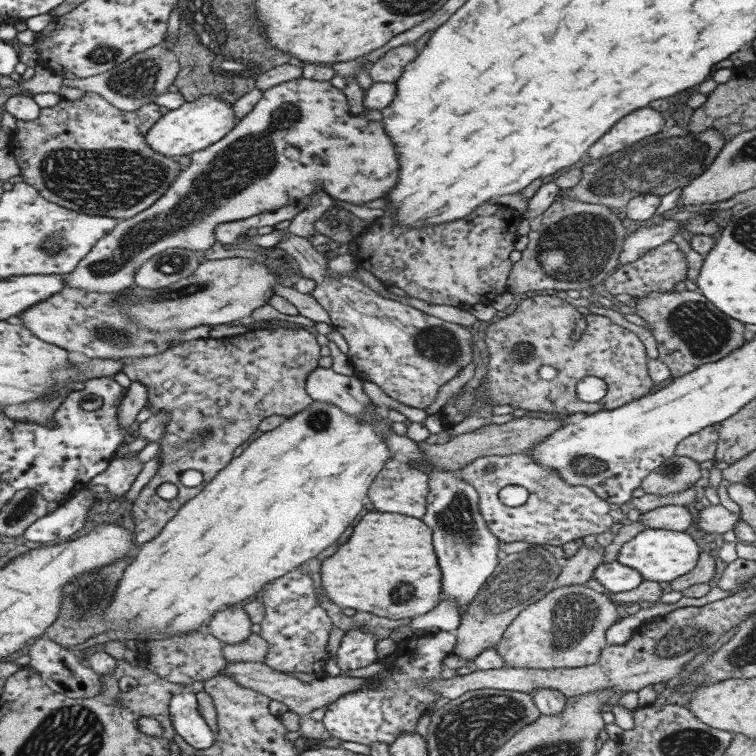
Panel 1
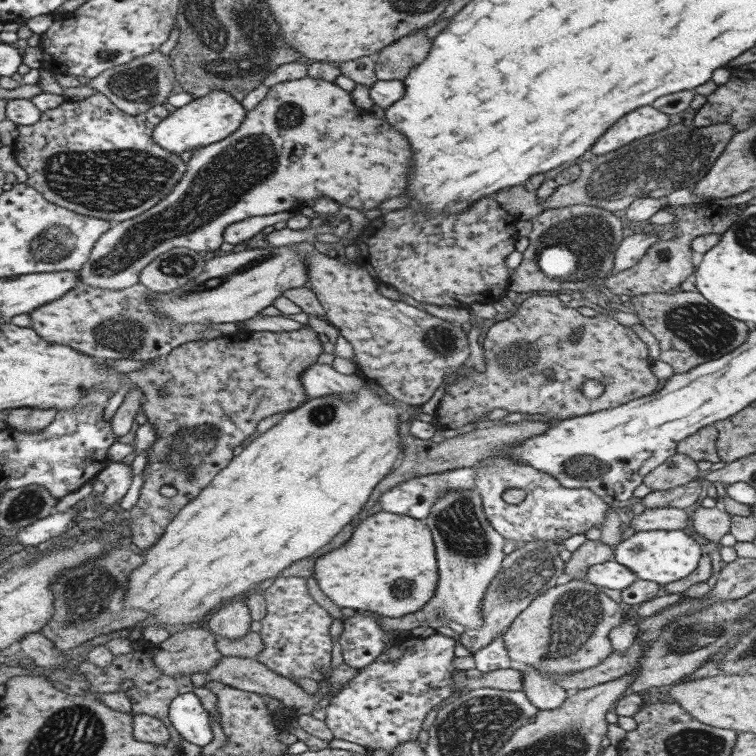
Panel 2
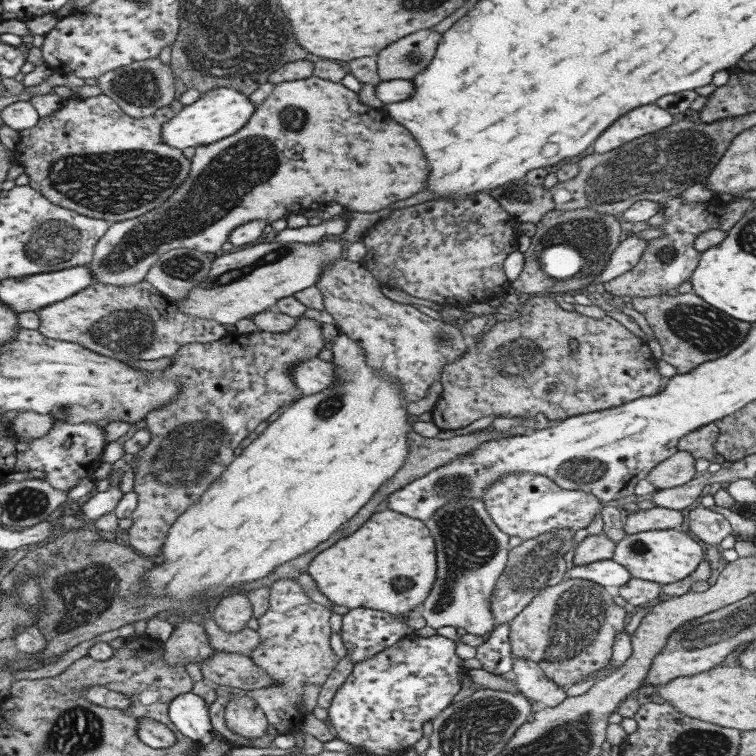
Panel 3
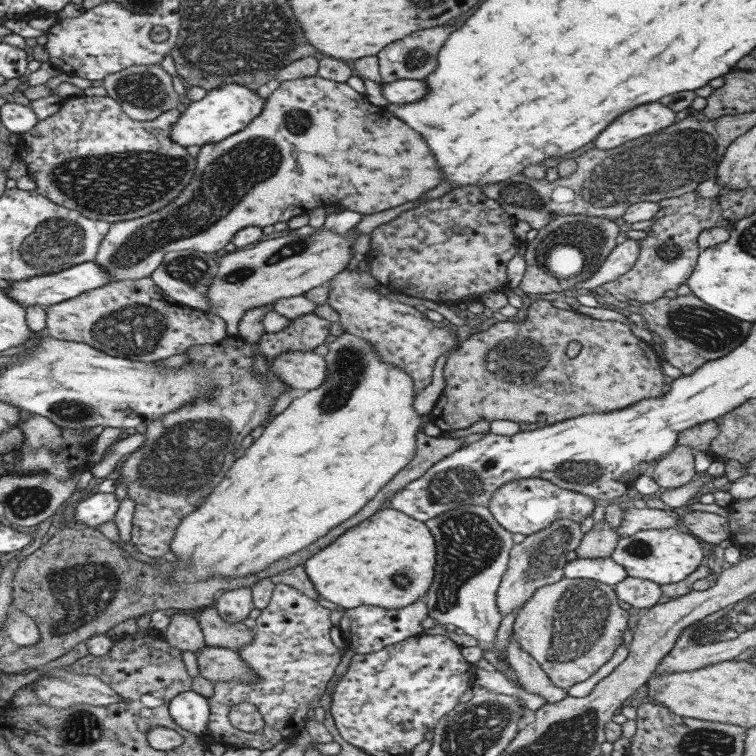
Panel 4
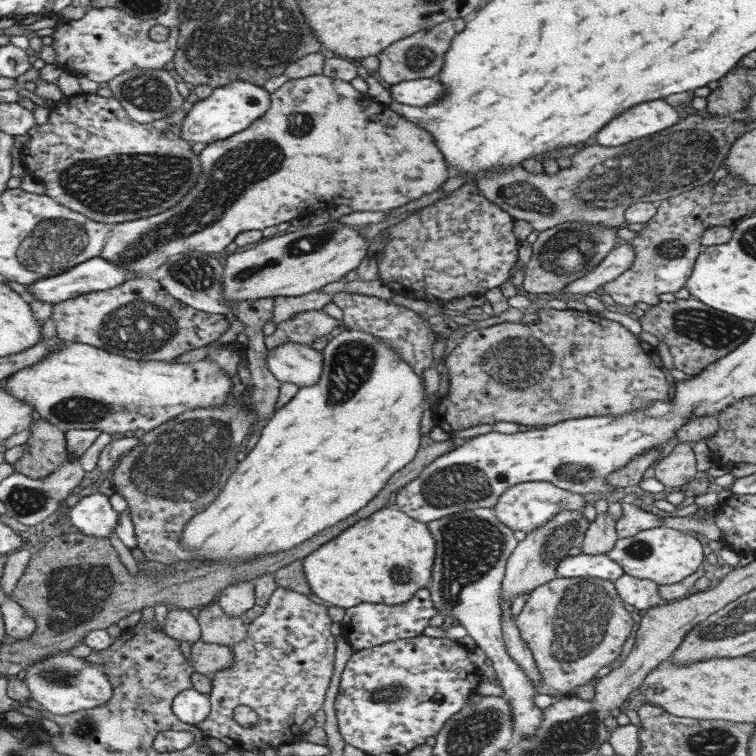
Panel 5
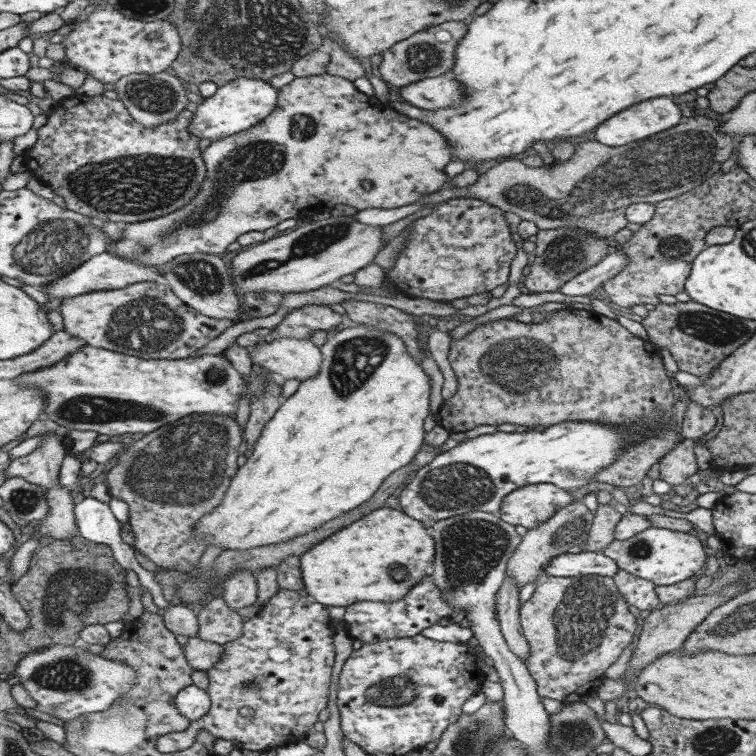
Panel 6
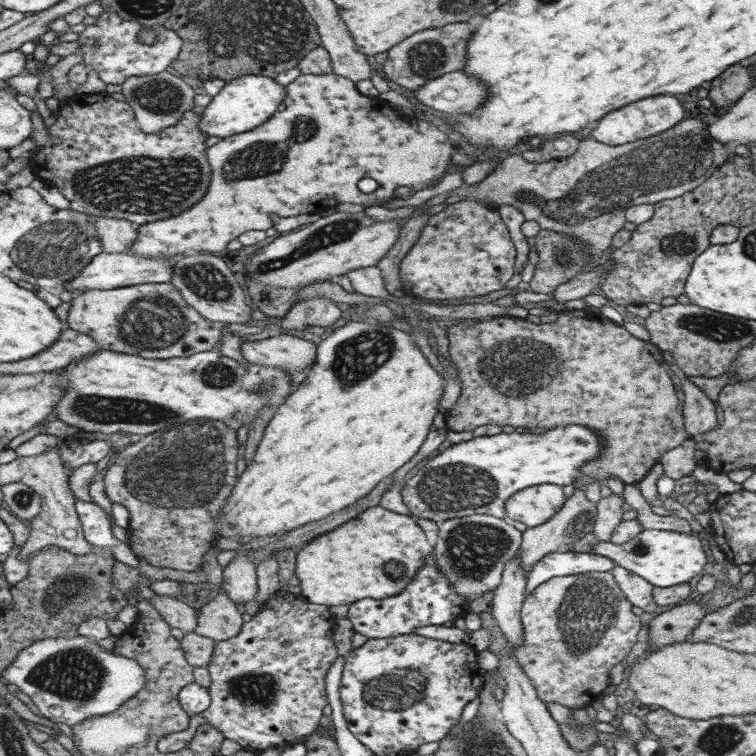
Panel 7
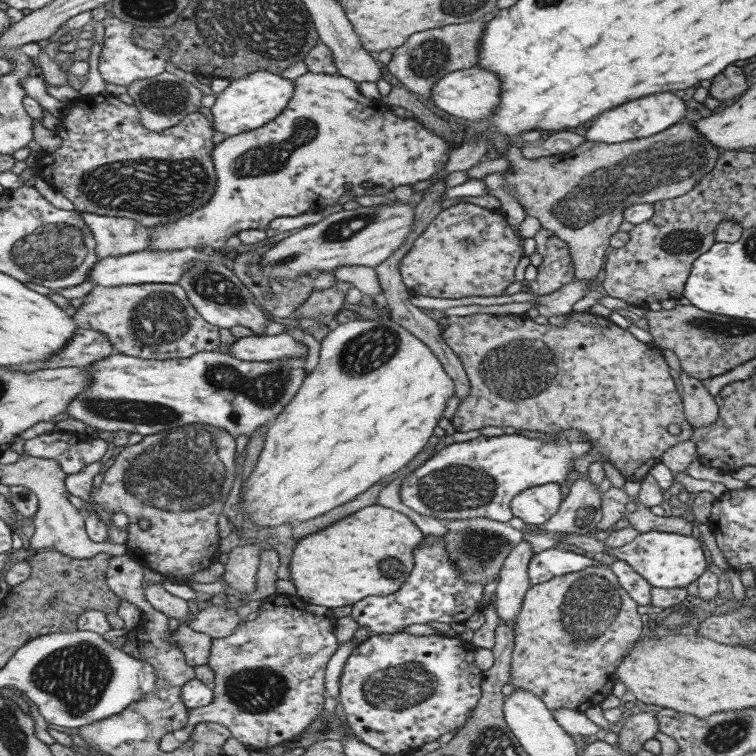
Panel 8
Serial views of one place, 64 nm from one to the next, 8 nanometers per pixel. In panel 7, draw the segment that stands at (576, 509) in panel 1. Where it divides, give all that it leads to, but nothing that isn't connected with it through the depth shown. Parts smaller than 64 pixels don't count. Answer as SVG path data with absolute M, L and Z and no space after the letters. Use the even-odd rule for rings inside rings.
M559 485L528 486L505 500L505 520L517 520L529 528L537 526L555 514L565 499Z

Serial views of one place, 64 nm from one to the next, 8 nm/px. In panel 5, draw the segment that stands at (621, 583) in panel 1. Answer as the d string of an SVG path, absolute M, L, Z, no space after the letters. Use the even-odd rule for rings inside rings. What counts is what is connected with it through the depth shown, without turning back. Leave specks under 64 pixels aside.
M606 554L567 555L557 563L557 578L595 577L613 582L621 575L621 567Z

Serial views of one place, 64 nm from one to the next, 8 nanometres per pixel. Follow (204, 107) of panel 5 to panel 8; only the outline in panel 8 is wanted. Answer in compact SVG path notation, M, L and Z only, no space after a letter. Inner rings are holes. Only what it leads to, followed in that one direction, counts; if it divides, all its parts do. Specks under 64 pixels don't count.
M258 70L245 74L229 80L229 86L215 94L214 103L209 108L211 112L209 121L215 131L223 132L227 137L253 130L273 120L287 106L291 94L292 80L281 77L279 73Z

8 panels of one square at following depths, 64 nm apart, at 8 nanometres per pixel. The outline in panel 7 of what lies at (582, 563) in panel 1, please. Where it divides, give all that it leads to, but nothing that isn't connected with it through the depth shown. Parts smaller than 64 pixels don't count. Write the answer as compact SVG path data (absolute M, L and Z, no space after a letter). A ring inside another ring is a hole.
M613 493L608 496L600 497L596 502L597 518L592 526L591 541L608 541L613 529L620 523L623 510L623 497Z

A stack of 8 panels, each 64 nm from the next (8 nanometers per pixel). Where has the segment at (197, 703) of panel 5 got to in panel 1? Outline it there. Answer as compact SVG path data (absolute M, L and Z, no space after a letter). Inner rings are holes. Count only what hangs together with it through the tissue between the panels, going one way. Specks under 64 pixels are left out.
M190 691L169 698L168 718L173 731L194 749L212 745L214 735L197 711L195 694Z

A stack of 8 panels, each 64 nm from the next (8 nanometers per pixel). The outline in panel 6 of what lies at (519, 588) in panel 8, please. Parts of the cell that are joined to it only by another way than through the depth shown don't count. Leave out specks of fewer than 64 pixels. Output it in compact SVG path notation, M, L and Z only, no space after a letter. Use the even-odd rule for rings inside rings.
M505 576L495 593L496 618L508 650L522 663L528 656L528 645L519 626L519 585Z

